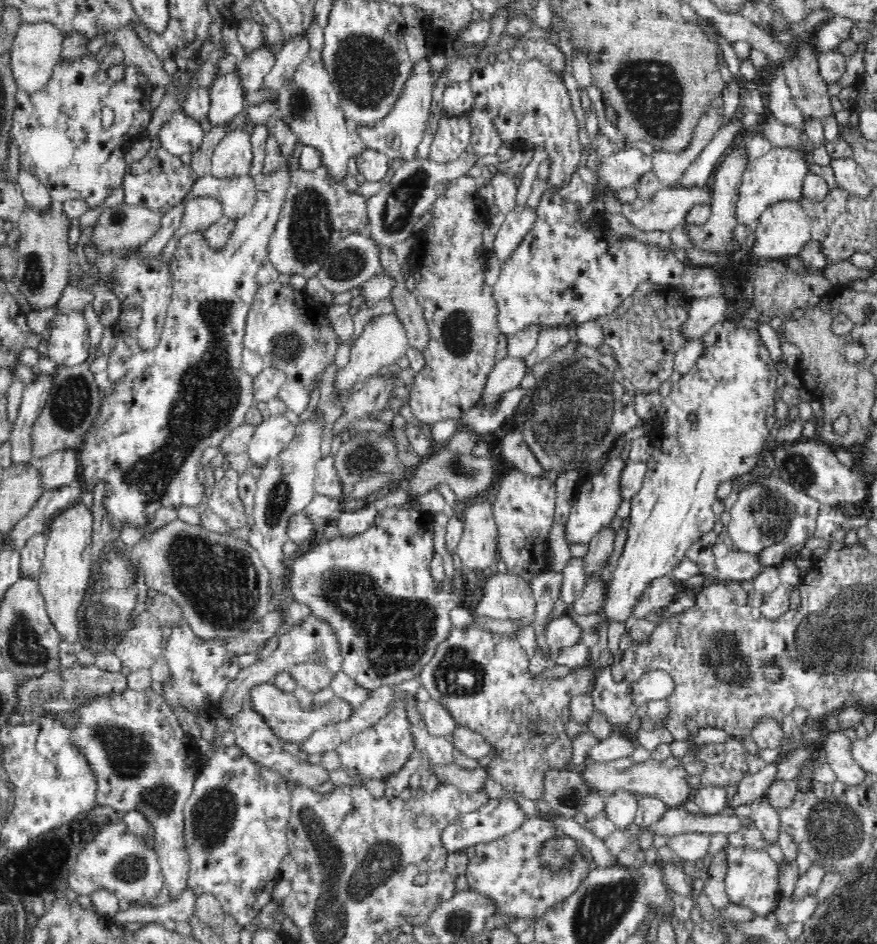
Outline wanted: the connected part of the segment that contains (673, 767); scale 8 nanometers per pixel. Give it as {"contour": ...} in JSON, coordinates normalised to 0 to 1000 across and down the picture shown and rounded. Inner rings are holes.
{"contour":[[[764,801],[757,807],[750,807],[740,803],[713,816],[702,816],[697,809],[673,810],[666,818],[661,819],[660,823],[667,828],[672,838],[676,839],[680,843],[691,845],[706,836],[714,836],[721,838],[726,843],[748,842],[762,853],[762,856],[766,856],[780,855],[788,841],[782,822],[783,818],[780,816],[775,804]]]}

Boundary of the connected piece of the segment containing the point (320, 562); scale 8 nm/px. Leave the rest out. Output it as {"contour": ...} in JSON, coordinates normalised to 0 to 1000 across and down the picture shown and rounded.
{"contour":[[[474,528],[463,538],[442,536],[431,542],[426,558],[406,570],[383,568],[339,591],[331,604],[333,636],[349,640],[356,651],[372,657],[382,667],[390,690],[392,711],[410,729],[423,733],[433,727],[450,727],[479,714],[490,701],[496,684],[513,672],[512,648],[530,637],[528,617],[504,617],[504,624],[490,608],[496,587],[495,547],[479,540]]]}

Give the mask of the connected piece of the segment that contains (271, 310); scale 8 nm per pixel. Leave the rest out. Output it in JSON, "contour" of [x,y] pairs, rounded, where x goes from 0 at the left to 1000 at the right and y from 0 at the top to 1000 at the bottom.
{"contour":[[[317,297],[300,302],[290,313],[287,324],[282,333],[277,356],[279,372],[296,377],[301,388],[322,391],[326,395],[326,403],[344,405],[356,415],[360,411],[363,398],[373,388],[381,386],[381,376],[389,363],[376,344],[372,331],[373,325],[360,321],[348,306],[336,307],[333,303],[325,303]]]}

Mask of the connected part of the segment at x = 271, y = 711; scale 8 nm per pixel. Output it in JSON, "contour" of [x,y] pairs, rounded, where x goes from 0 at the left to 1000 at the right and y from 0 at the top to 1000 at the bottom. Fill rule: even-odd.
{"contour":[[[309,722],[296,724],[284,729],[283,745],[290,754],[293,754],[306,766],[311,776],[322,784],[344,787],[359,773],[369,768],[382,767],[388,764],[399,763],[403,751],[399,745],[381,736],[369,748],[356,745],[353,754],[347,754],[341,747],[341,742],[332,733],[326,733]]]}

